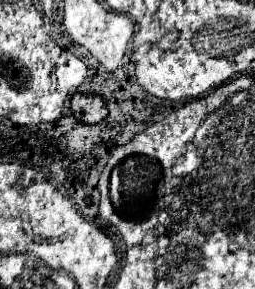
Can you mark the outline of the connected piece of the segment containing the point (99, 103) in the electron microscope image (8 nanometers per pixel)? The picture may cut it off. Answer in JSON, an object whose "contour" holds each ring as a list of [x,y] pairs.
{"contour":[[[76,93],[72,97],[72,113],[78,121],[82,121],[86,125],[94,125],[94,123],[100,123],[102,119],[106,119],[108,109],[100,95]]]}

